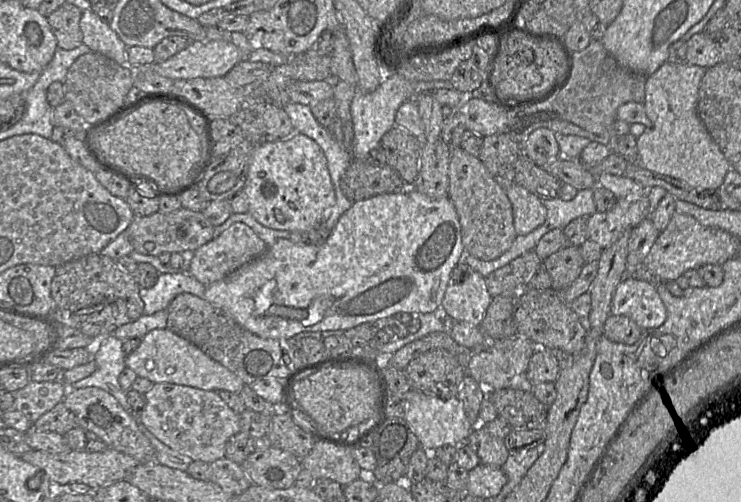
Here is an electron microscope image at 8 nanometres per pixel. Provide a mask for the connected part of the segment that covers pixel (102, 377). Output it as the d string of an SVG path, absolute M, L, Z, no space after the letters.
M113 335L98 339L92 348L92 359L96 363L95 371L90 376L68 385L68 389L97 387L114 398L119 398L119 389L122 389L119 376L126 368L123 341L125 340L120 340Z

